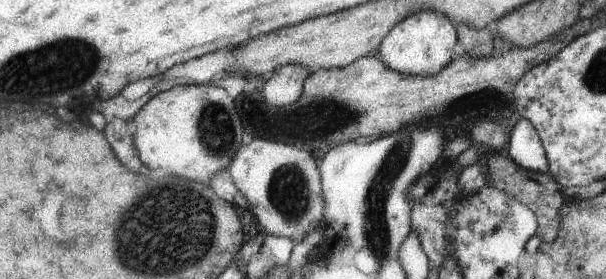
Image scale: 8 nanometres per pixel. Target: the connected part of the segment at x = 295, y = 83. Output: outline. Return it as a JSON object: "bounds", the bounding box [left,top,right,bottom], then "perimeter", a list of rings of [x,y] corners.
{"bounds":[262,64,310,107],"perimeter":[[[284,64],[274,68],[271,77],[262,86],[264,101],[280,107],[296,101],[309,73],[310,71],[300,64]]]}

